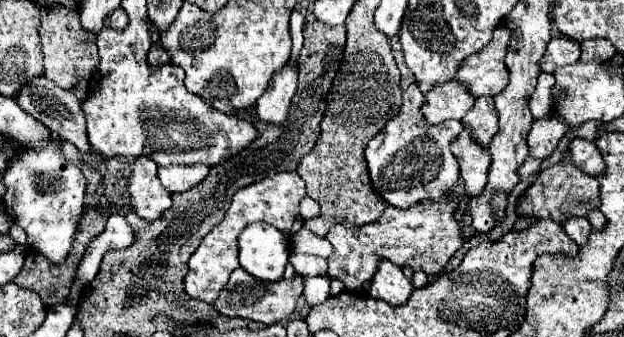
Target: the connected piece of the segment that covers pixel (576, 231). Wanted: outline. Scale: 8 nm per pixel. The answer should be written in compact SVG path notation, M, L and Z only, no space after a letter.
M571 218L563 222L563 230L569 234L571 240L575 240L579 246L585 246L589 234L593 232L593 226L587 222L587 218Z

